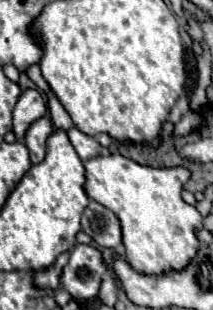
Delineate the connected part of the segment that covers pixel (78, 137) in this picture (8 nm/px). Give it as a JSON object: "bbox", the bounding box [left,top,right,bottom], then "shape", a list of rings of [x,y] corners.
{"bbox":[67,127,103,161],"shape":[[[77,127],[69,129],[67,135],[69,135],[69,139],[71,139],[71,143],[73,143],[75,151],[77,151],[77,155],[81,157],[81,161],[89,161],[93,157],[103,155],[103,147],[99,145],[99,141],[95,137],[89,137],[89,135],[81,133]]]}

